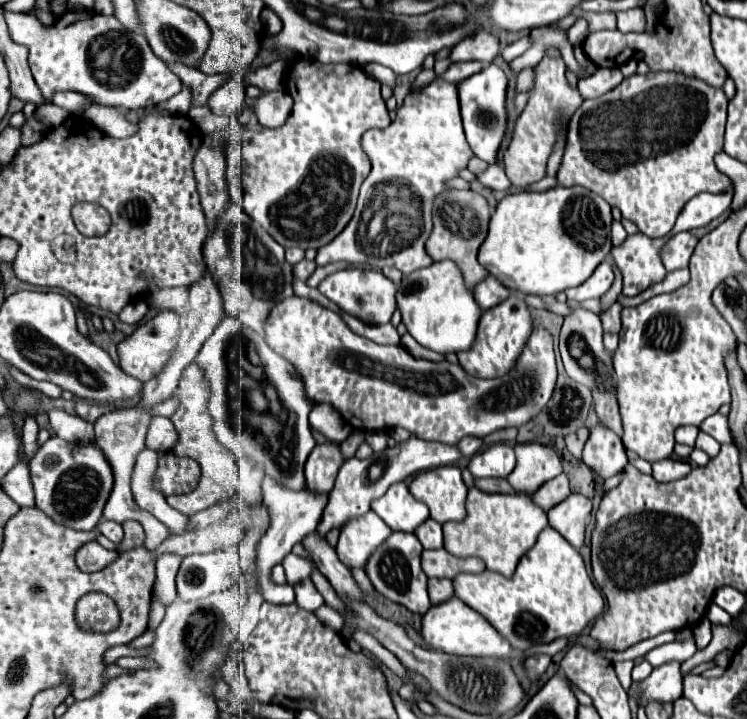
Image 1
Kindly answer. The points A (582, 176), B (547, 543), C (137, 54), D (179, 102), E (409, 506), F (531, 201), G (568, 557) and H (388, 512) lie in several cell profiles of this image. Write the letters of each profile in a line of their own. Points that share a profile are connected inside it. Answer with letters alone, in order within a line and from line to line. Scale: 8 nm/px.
A
B G
C
D
E H
F

